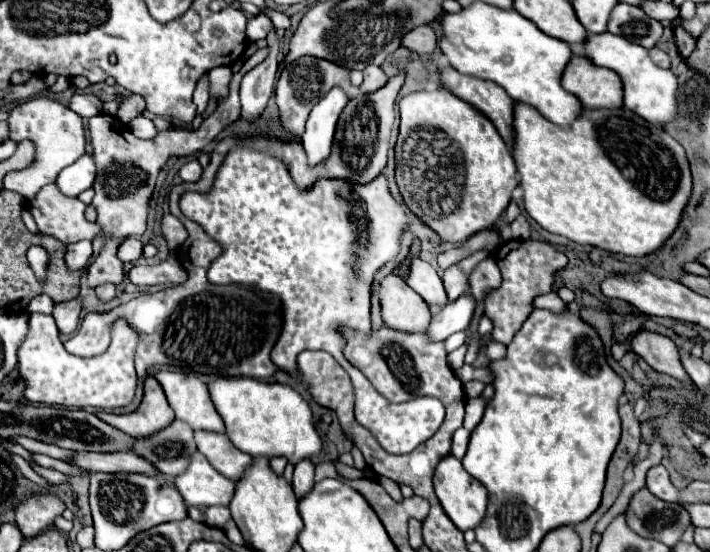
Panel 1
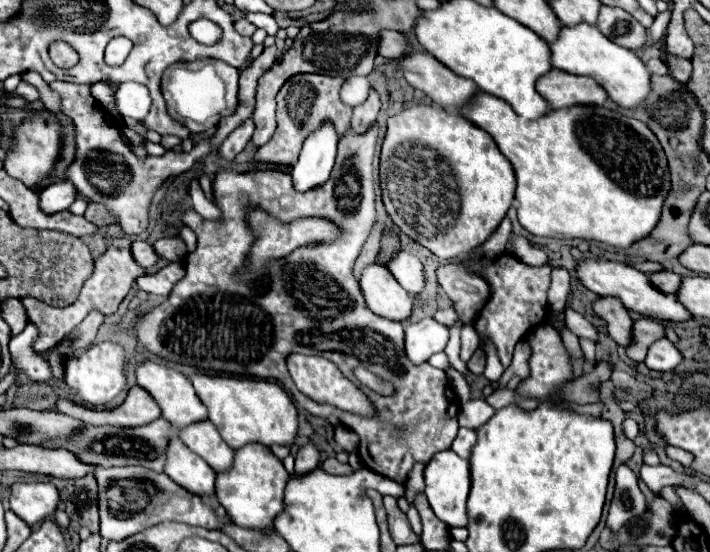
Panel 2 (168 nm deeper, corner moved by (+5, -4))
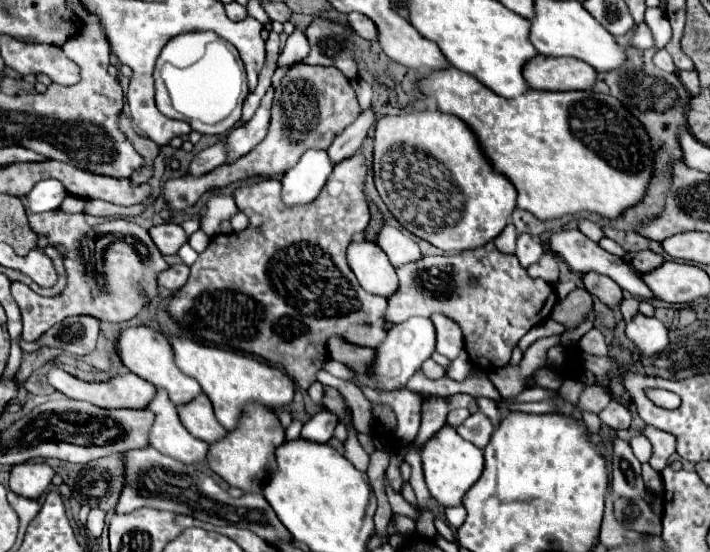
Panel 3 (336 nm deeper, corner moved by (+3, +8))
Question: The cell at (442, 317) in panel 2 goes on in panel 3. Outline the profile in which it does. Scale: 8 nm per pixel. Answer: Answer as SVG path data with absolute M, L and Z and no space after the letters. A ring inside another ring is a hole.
M432 314L432 320L436 326L436 352L444 354L448 360L454 360L460 348L464 348L462 330L454 324L454 320L442 314Z

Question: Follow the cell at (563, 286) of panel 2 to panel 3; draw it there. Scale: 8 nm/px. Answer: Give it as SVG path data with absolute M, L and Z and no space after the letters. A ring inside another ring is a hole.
M544 250L542 258L538 262L534 262L532 266L528 266L528 272L530 272L530 276L540 276L548 284L556 286L558 284L558 260L556 260L554 252Z

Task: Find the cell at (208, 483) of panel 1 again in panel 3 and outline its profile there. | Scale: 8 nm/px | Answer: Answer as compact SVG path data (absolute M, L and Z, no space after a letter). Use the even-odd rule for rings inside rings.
M158 388L156 398L148 406L154 414L154 426L150 430L150 446L156 448L158 452L182 460L184 464L198 464L206 460L208 454L208 444L194 438L178 418L178 412L174 404L170 402L166 390Z

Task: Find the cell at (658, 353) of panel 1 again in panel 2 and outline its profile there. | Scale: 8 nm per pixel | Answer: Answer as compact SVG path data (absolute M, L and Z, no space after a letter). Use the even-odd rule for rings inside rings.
M602 296L592 304L594 312L606 320L608 324L608 334L620 344L620 346L628 346L630 344L630 336L632 336L632 318L628 314L628 310L624 308L624 304L614 298L614 296Z

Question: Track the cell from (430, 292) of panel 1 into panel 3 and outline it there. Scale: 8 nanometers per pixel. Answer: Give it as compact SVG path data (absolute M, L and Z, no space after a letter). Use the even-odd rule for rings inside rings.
M384 224L384 228L380 230L376 244L388 254L388 258L394 266L418 262L422 258L420 246L412 238L408 238L406 234L402 234L400 230L396 230L388 224Z

